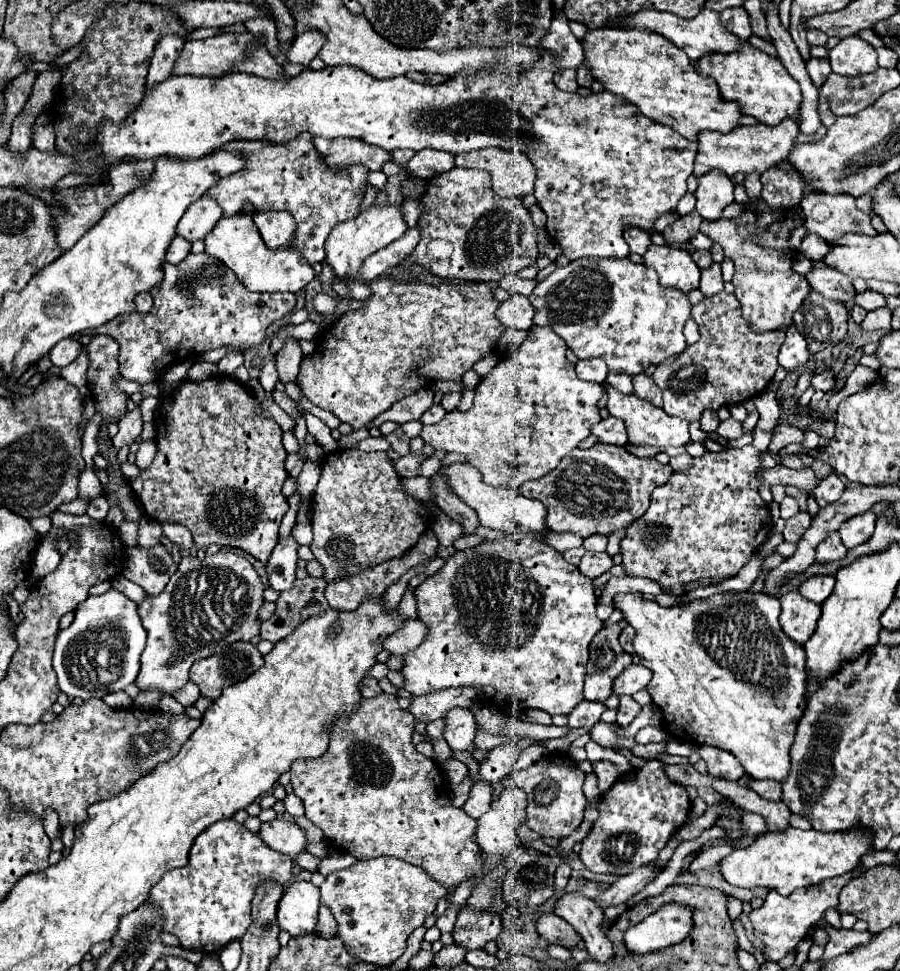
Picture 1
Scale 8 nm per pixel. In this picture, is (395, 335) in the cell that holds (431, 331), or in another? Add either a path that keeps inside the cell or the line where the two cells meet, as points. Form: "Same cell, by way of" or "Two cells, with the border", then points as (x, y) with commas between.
Same cell, by way of (412, 343)

